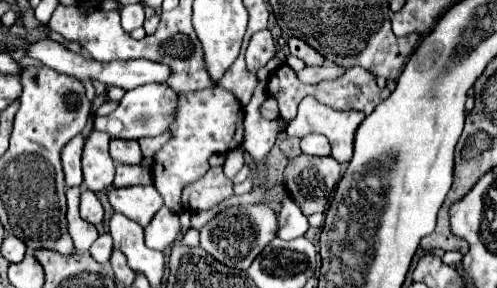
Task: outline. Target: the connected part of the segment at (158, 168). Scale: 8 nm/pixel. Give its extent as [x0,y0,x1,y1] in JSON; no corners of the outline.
[152,86,244,210]

